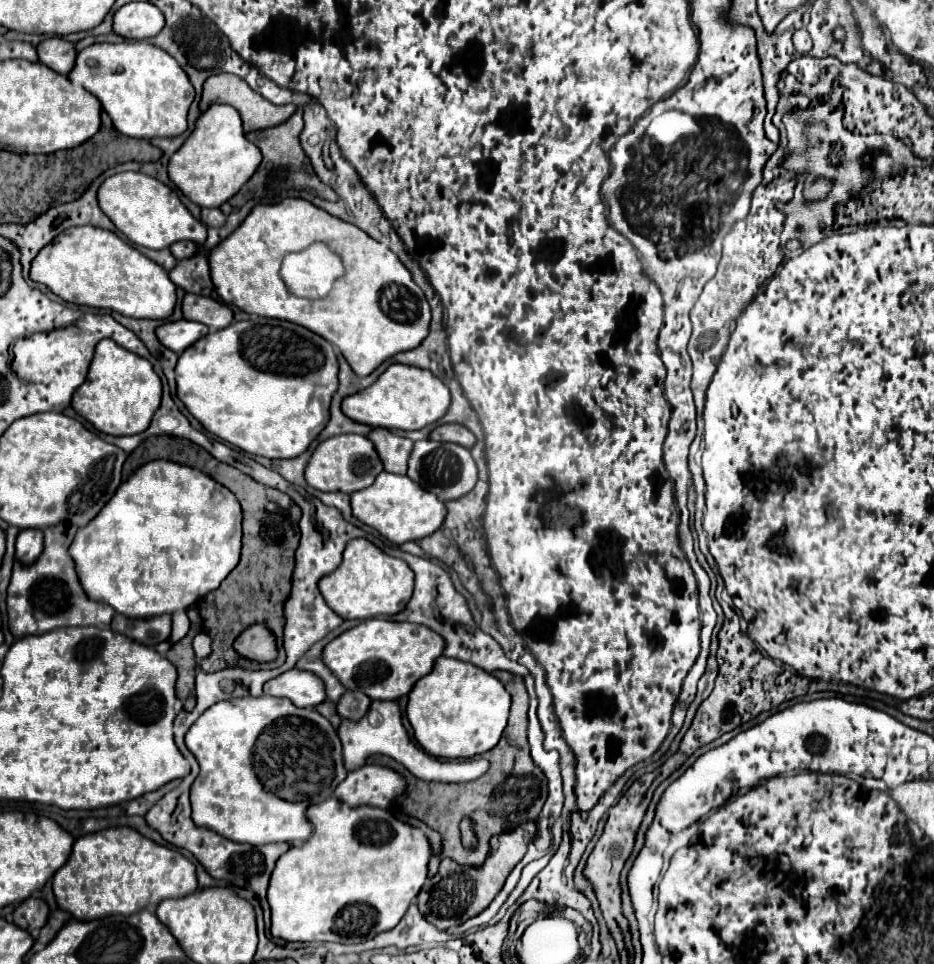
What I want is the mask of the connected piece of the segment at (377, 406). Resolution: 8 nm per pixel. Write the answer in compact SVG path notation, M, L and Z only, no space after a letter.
M391 364L373 386L345 396L341 410L351 420L373 428L381 426L387 430L421 430L427 424L437 422L447 412L449 402L449 388L429 370L407 364Z

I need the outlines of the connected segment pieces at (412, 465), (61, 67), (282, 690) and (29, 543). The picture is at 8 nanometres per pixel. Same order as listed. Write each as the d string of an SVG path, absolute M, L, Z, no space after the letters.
M419 440L413 446L413 452L407 462L407 476L417 482L423 490L435 494L441 502L449 502L465 496L477 482L477 466L467 448L451 442L433 442Z
M47 38L37 46L39 62L59 74L69 74L75 64L75 46L63 38Z
M297 668L287 670L277 678L271 678L269 682L265 682L263 692L269 696L289 698L299 708L315 708L325 700L323 682L315 674L303 672Z
M19 532L15 548L15 558L21 564L33 564L43 550L43 532Z

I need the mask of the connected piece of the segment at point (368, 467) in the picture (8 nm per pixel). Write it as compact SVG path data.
M339 434L323 440L311 454L309 464L305 468L305 480L309 486L321 492L357 492L373 484L375 476L383 470L381 460L369 442L367 436L361 434Z

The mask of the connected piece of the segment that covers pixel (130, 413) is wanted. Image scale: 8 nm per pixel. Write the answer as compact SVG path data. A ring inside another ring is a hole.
M101 340L95 348L85 382L75 390L71 406L99 432L111 436L141 434L161 402L161 380L153 372L151 362L119 348L113 340Z

